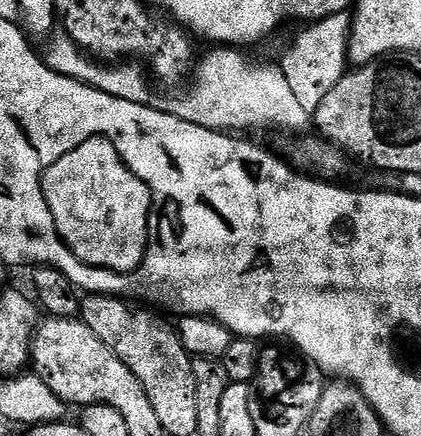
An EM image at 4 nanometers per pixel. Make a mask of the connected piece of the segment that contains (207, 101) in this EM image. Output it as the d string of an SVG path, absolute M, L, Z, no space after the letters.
M212 47L204 57L203 55L196 61L194 65L189 83L191 82L189 88L183 90L184 88L177 88L172 91L173 96L155 96L153 97L152 92L147 88L147 82L145 76L141 69L140 65L137 65L133 62L123 62L120 64L100 64L92 59L89 59L85 56L78 56L79 58L65 58L59 60L56 63L54 62L53 68L58 71L59 74L69 75L71 78L77 79L79 82L84 82L88 86L96 87L99 91L108 92L111 96L115 96L117 99L132 101L142 106L151 105L155 110L165 112L166 115L171 115L177 117L177 119L185 120L186 123L197 124L198 127L209 128L210 130L218 130L220 132L233 131L233 132L243 132L239 130L259 130L265 128L267 130L279 130L281 132L297 132L296 134L306 133L307 126L310 127L311 124L311 115L305 112L305 108L298 103L298 99L295 99L294 93L290 90L289 80L286 79L282 65L278 63L275 64L255 64L253 62L247 62L246 58L242 55L242 51L235 49L234 47Z

